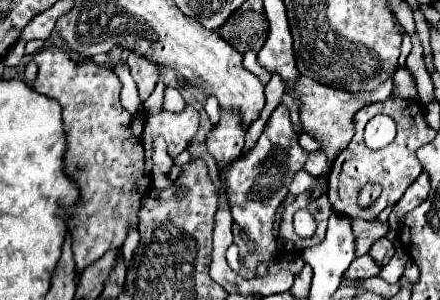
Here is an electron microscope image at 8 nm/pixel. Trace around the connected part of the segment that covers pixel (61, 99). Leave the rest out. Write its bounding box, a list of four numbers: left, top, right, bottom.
[32,45,200,273]

